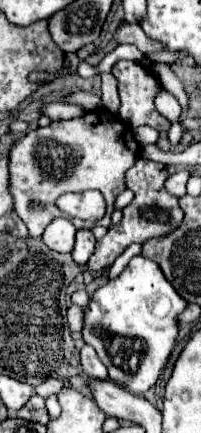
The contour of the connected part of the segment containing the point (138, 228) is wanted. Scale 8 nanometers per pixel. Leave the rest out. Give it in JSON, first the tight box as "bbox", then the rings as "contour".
{"bbox":[87,156,183,272],"contour":[[[143,156],[137,158],[137,162],[127,172],[127,188],[131,188],[135,192],[135,198],[127,208],[123,208],[121,224],[111,226],[109,232],[101,240],[97,240],[97,250],[87,262],[89,270],[93,270],[93,272],[107,270],[115,262],[115,258],[123,254],[123,250],[129,244],[135,244],[135,242],[145,244],[151,238],[163,238],[163,236],[167,236],[169,232],[173,232],[181,226],[183,210],[177,202],[177,196],[173,196],[165,190],[165,180],[167,178],[169,178],[169,172],[167,172],[165,164],[147,160]]]}

